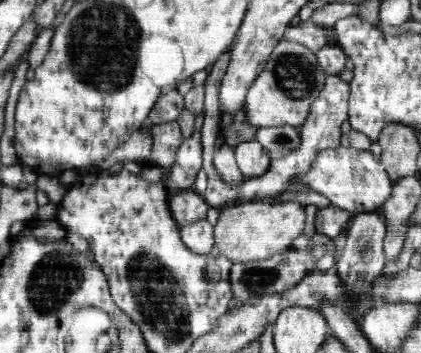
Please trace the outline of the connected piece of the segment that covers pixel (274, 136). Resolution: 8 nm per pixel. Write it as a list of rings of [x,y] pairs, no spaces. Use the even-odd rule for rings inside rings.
[[[294,126],[263,127],[257,129],[256,141],[267,149],[273,159],[289,154],[293,148],[299,148],[301,135]]]

